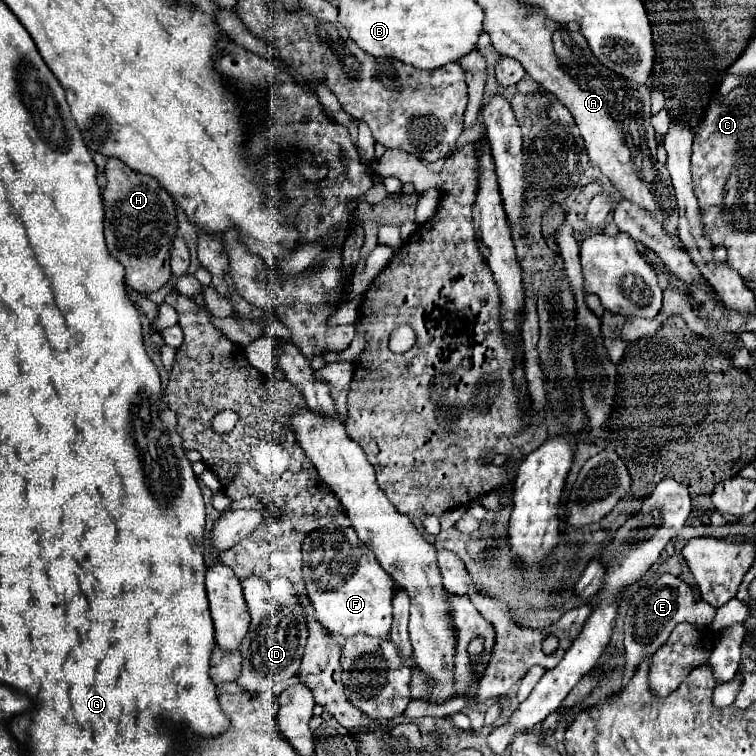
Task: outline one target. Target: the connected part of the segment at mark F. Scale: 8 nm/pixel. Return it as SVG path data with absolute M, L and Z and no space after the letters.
M316 529L306 535L304 549L302 577L322 627L342 637L354 637L358 633L386 637L392 625L392 577L378 565L374 553L358 541L354 529Z

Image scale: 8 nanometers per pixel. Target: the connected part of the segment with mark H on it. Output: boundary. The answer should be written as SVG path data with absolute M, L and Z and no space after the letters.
M118 157L106 161L108 185L104 197L104 235L110 253L124 265L126 283L138 293L154 293L172 277L168 251L176 235L176 205L154 177L134 173Z

